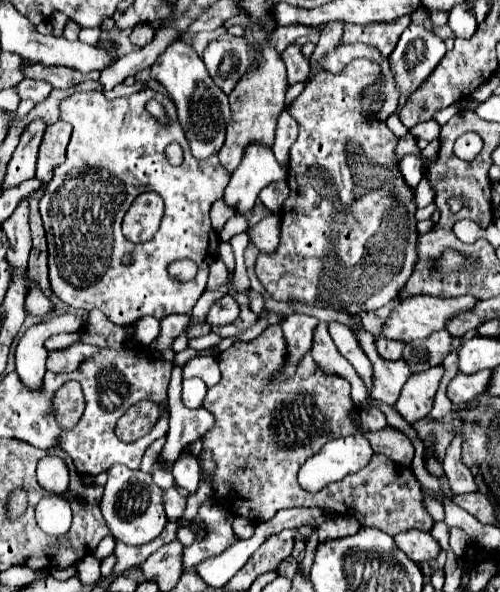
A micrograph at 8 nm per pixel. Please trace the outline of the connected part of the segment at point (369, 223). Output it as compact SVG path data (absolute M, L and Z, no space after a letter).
M356 59L340 75L316 71L306 89L288 105L288 113L298 121L300 135L290 149L288 185L290 197L282 207L280 245L274 255L260 255L256 275L274 299L300 301L308 307L334 309L348 315L384 307L404 287L418 263L418 219L414 189L402 179L396 159L398 137L384 121L366 123L360 115L364 85L378 77L378 65Z

